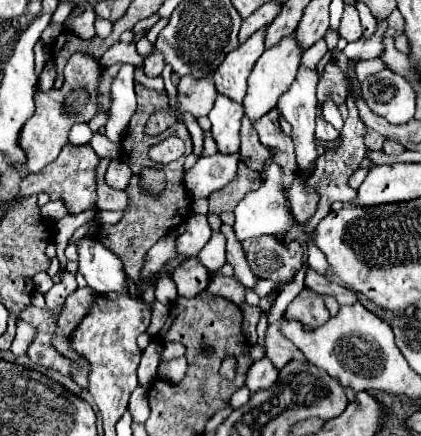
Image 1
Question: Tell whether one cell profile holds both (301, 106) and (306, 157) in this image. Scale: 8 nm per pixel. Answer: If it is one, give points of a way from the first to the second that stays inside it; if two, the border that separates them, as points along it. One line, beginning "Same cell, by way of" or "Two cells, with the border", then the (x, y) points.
Same cell, by way of (303, 132)

